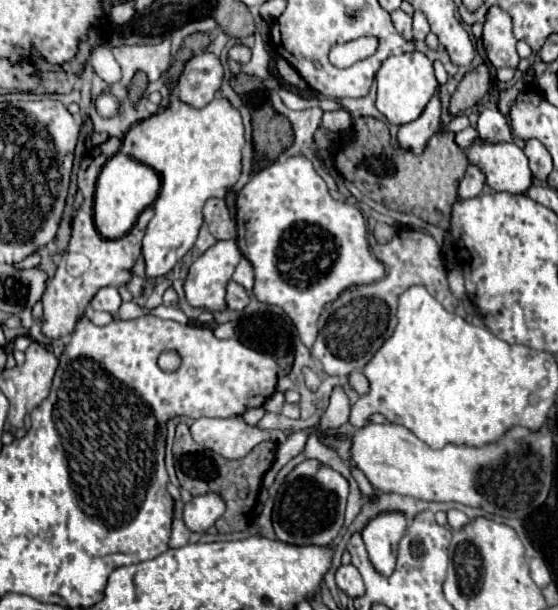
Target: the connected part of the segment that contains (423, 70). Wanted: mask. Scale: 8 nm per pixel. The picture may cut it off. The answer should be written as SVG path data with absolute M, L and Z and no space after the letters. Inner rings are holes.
M423 52L389 56L381 64L375 82L377 82L377 108L379 108L379 112L391 124L397 124L397 126L417 120L439 86L435 72L433 72L433 64Z

